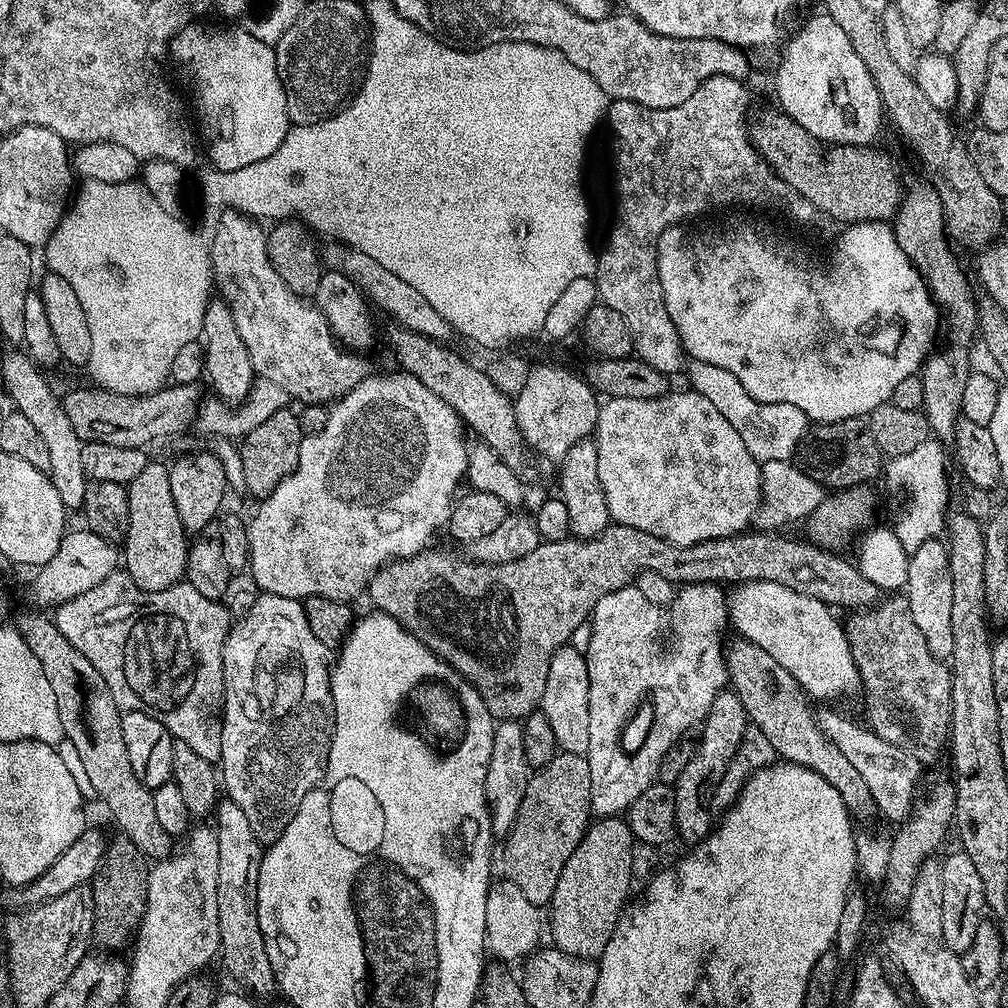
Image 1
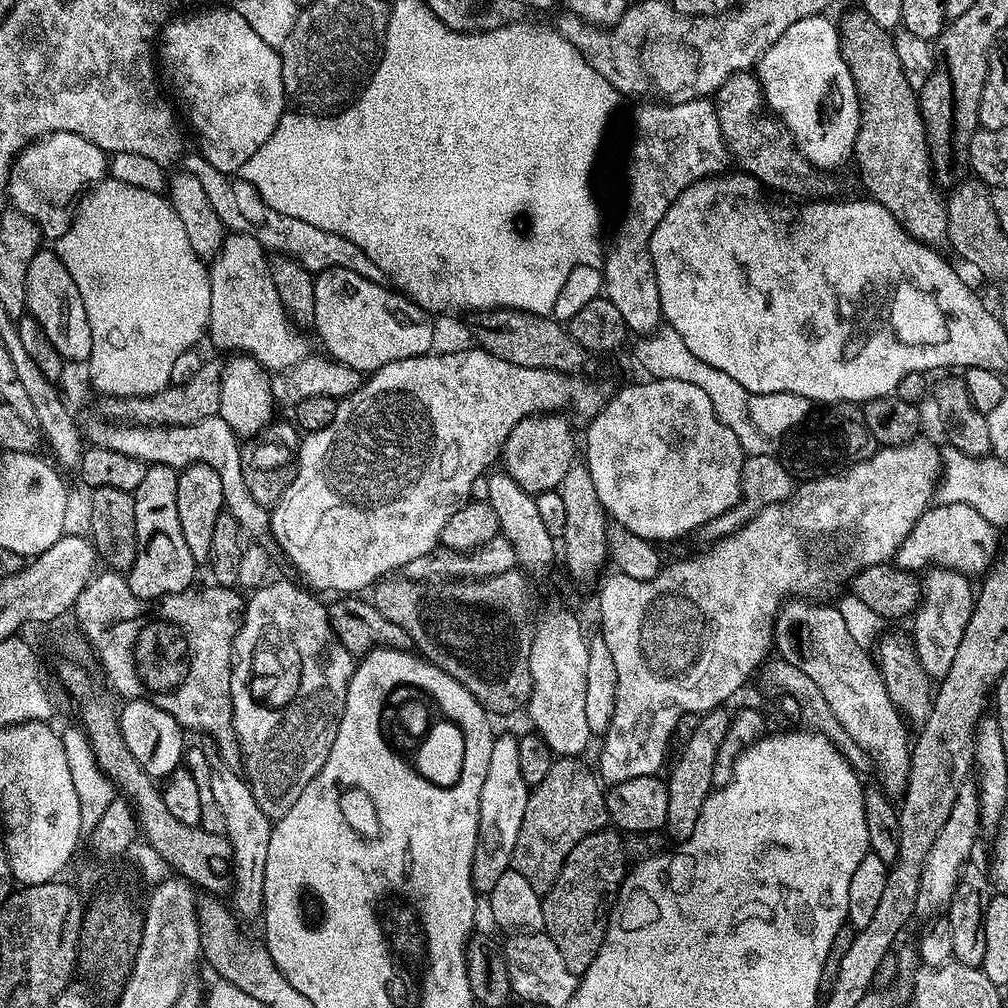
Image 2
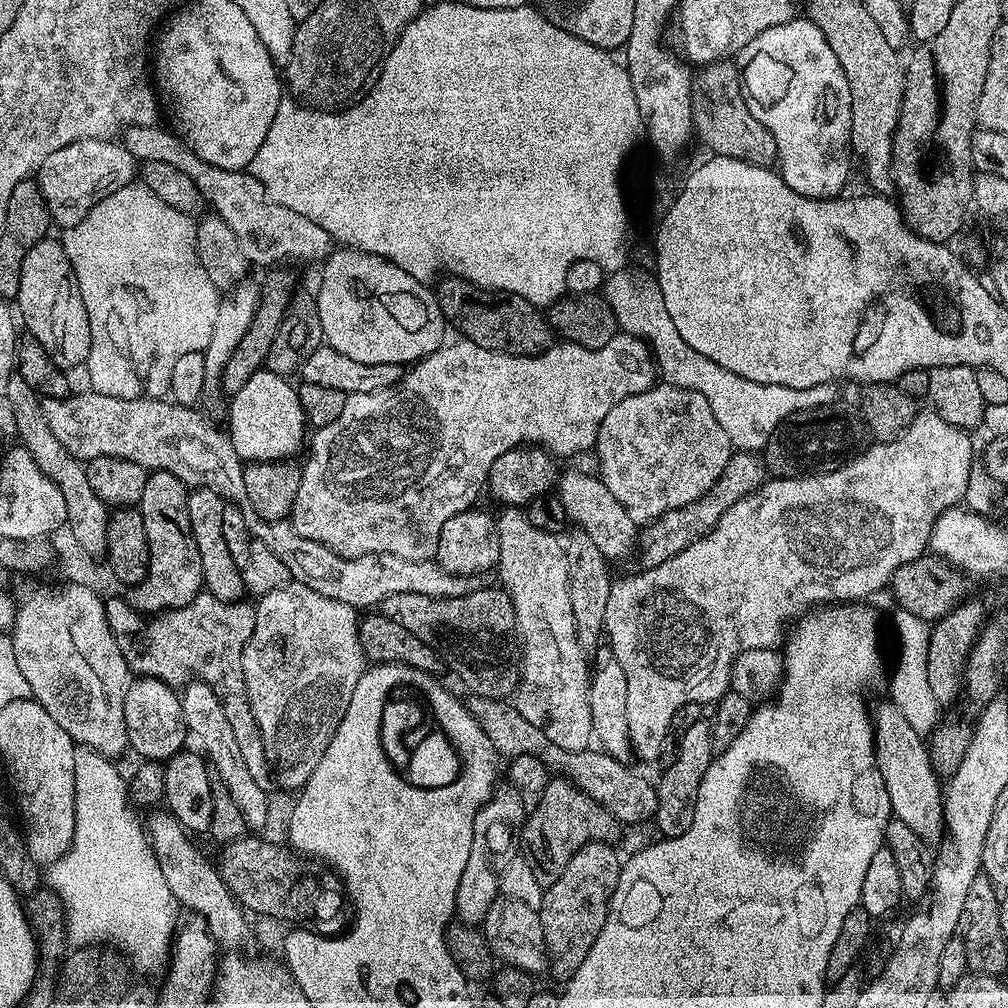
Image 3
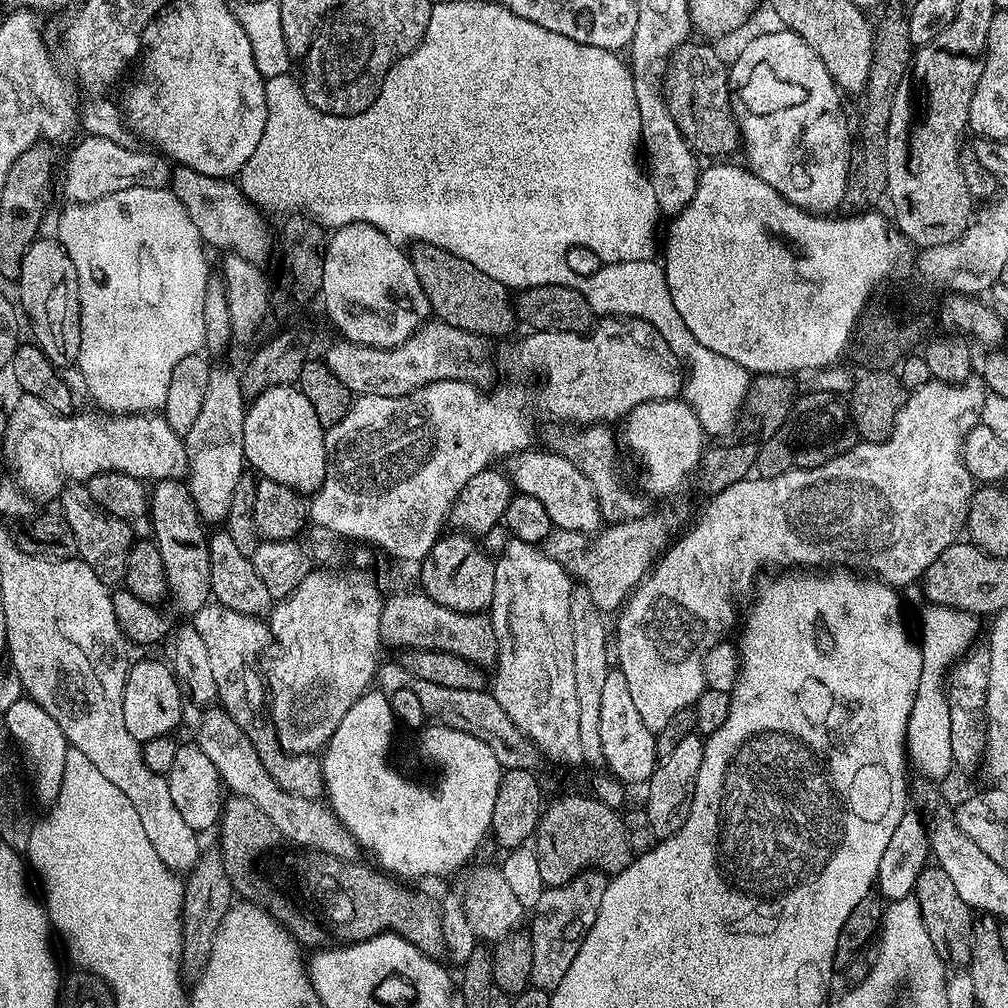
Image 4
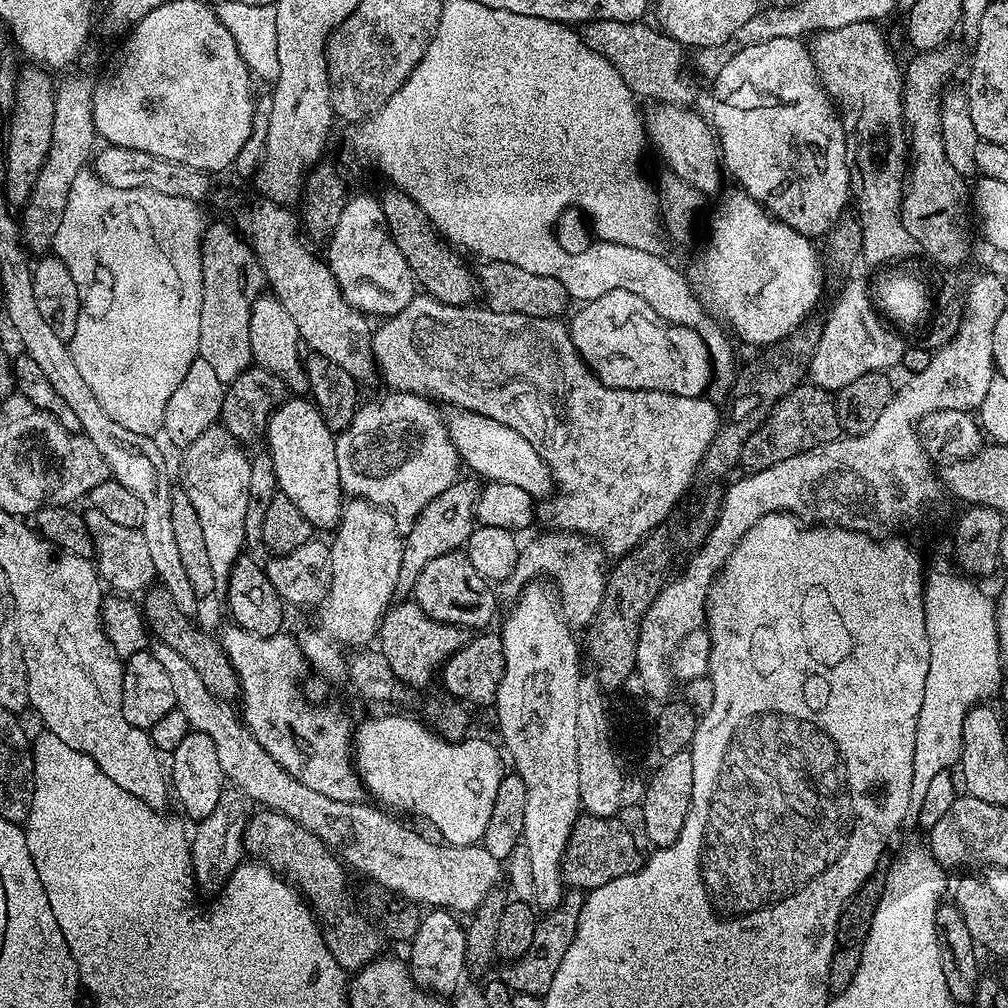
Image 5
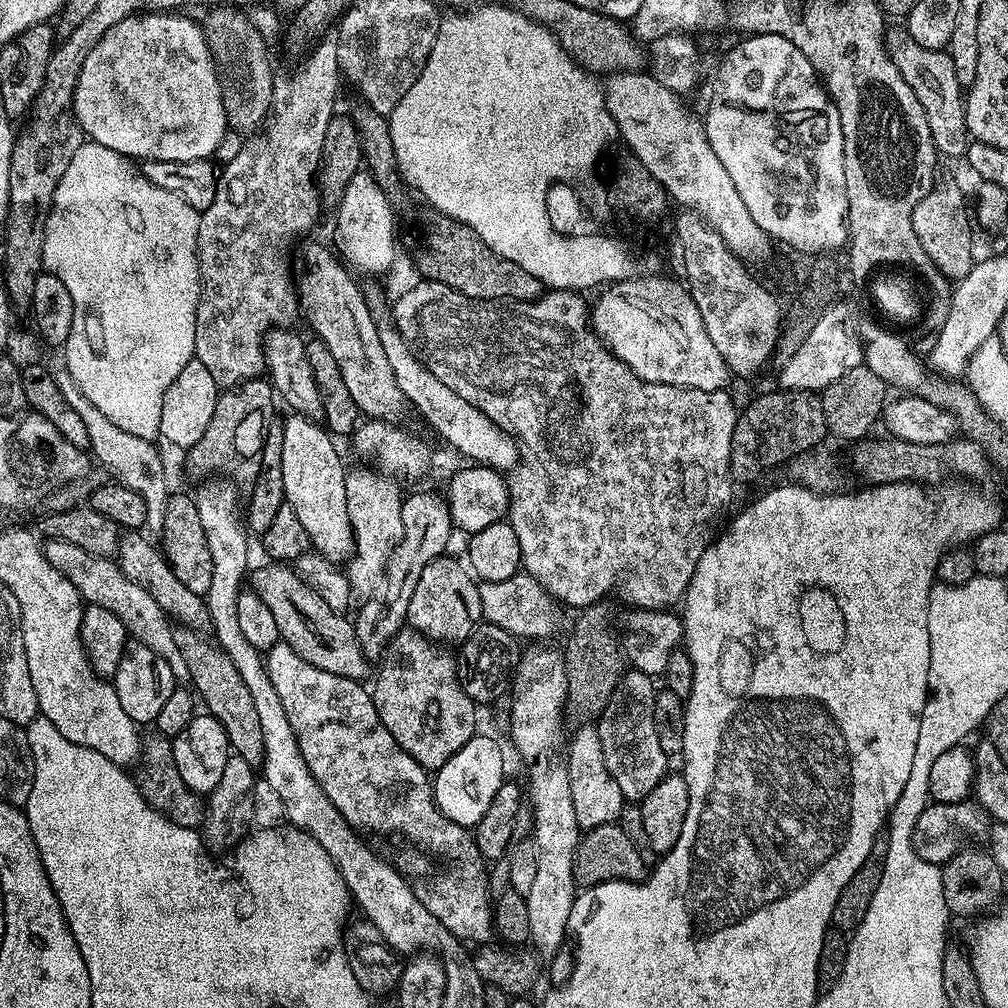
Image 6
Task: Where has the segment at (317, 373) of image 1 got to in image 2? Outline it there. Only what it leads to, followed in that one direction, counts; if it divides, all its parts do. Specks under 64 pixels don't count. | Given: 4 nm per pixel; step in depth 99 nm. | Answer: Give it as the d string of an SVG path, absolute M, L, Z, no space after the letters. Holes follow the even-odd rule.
M234 232L225 235L224 244L220 247L220 253L216 255L216 259L211 261L210 264L210 279L208 281L208 293L210 294L210 318L208 319L207 335L212 336L212 340L220 348L232 348L228 350L235 350L240 354L247 354L252 356L258 363L266 370L271 370L273 373L279 374L287 369L292 368L298 362L309 359L310 352L308 352L308 340L304 336L299 336L297 325L293 324L288 311L282 306L278 290L274 290L274 278L272 277L272 270L270 267L269 257L266 255L266 249L262 247L256 239L252 236L247 236L241 232Z

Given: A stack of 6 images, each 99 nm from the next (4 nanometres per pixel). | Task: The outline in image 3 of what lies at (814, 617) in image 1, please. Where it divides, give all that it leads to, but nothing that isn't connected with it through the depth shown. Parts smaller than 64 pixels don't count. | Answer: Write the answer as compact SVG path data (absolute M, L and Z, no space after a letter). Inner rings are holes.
M885 702L874 708L874 735L876 738L876 765L882 774L886 794L890 798L893 817L905 823L928 846L939 845L946 832L944 796L942 795L942 784L939 784L941 781L928 756L928 744L910 727L910 722L906 722L906 718L902 718L902 710L898 710L896 705L891 702Z

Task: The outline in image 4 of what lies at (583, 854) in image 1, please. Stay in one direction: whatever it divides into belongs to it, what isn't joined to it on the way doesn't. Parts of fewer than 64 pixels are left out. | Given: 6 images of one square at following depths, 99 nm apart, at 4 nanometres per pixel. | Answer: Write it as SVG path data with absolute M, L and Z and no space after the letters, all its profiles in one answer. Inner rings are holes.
M589 870L580 872L570 882L553 888L545 887L538 905L538 912L544 915L544 929L531 933L533 948L533 970L531 983L551 994L566 978L566 970L578 958L578 950L582 950L582 942L586 942L586 934L590 934L590 926L598 918L598 906L602 906L602 894L606 894L609 877L603 872Z

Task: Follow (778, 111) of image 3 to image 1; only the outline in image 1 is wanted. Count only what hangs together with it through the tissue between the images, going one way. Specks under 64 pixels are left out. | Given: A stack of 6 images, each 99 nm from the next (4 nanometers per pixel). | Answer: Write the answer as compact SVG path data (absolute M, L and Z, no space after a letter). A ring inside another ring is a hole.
M827 14L812 16L800 28L800 33L789 42L780 56L780 65L776 68L776 100L779 111L788 115L802 130L807 132L813 141L825 145L858 144L869 145L876 127L882 120L880 95L866 70L862 66L862 58L858 58L858 50L846 38L846 33L834 18Z

